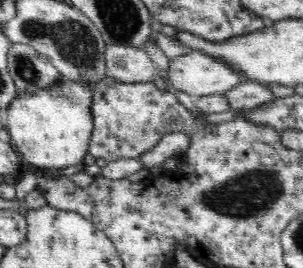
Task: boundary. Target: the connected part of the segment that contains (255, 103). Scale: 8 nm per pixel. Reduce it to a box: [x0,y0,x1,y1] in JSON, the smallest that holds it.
[222,80,277,110]

